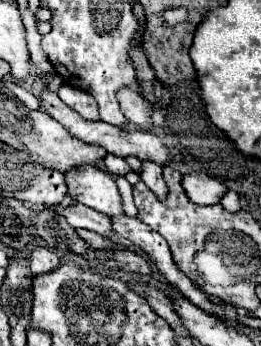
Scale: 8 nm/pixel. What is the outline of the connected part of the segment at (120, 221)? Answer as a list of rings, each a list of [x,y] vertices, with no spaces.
[[[121,215],[121,217],[111,217],[111,227],[115,227],[115,231],[119,233],[119,235],[123,235],[125,239],[129,239],[133,245],[137,245],[139,249],[143,249],[143,253],[145,253],[145,257],[161,271],[161,275],[169,281],[169,283],[173,283],[173,285],[177,285],[179,287],[179,291],[183,291],[185,295],[187,295],[187,299],[189,301],[193,301],[193,303],[199,303],[199,307],[203,309],[203,311],[207,311],[207,313],[217,313],[217,315],[221,315],[221,317],[225,317],[225,319],[231,319],[231,321],[235,321],[235,317],[237,317],[237,309],[233,307],[233,305],[213,305],[213,303],[209,303],[207,301],[207,295],[201,291],[201,289],[197,289],[193,283],[191,283],[191,279],[187,277],[187,275],[183,275],[181,271],[179,271],[179,267],[173,263],[173,257],[171,257],[171,251],[169,251],[169,247],[167,247],[167,241],[159,235],[159,233],[155,233],[155,231],[151,231],[143,221],[139,221],[137,217],[133,217],[133,219],[129,219],[127,215]]]

